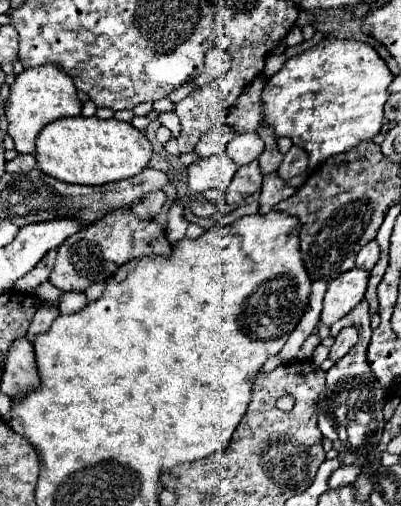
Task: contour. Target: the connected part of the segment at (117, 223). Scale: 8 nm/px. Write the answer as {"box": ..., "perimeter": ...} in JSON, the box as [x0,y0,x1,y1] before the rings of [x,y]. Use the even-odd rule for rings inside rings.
{"box":[50,209,170,291],"perimeter":[[[118,209],[116,213],[110,213],[104,219],[74,233],[60,245],[56,265],[50,275],[50,283],[62,291],[84,291],[92,283],[114,275],[118,267],[124,265],[126,261],[154,253],[170,253],[170,243],[164,235],[164,229],[160,229],[156,221],[138,221],[132,215],[132,211]]]}

